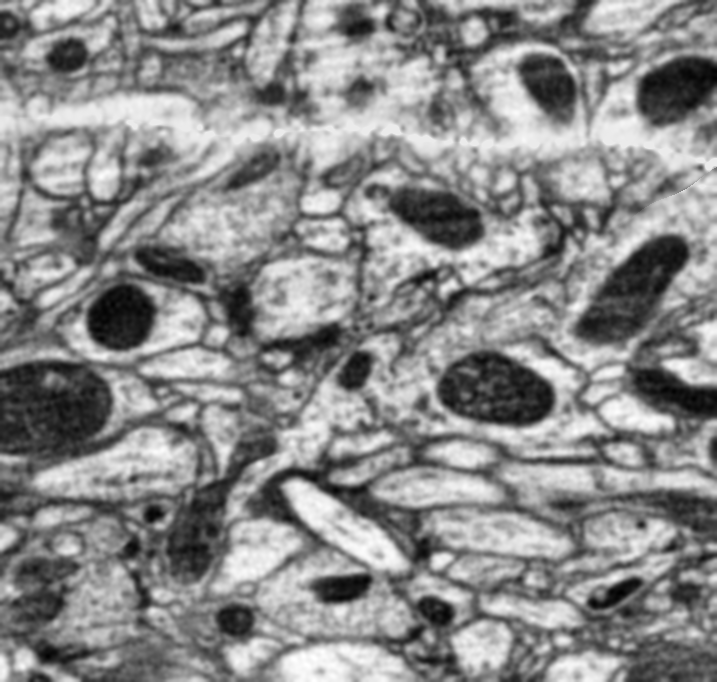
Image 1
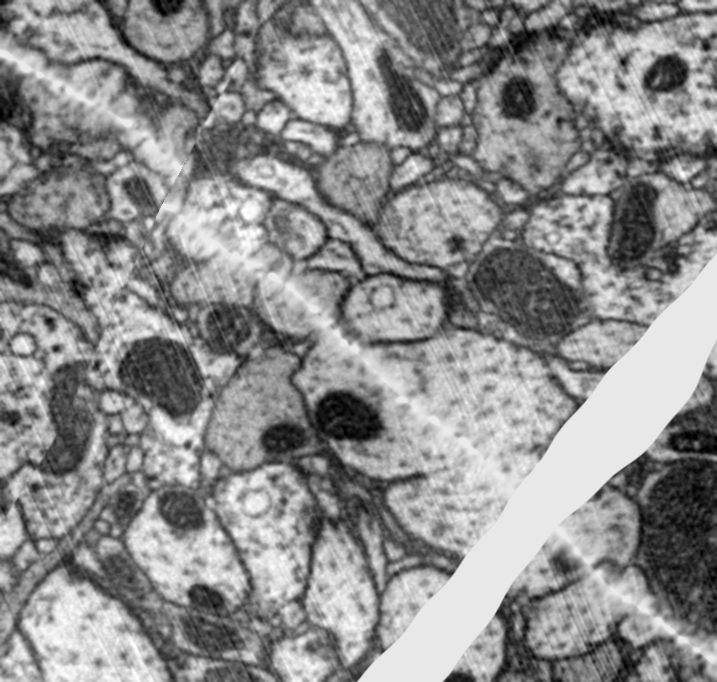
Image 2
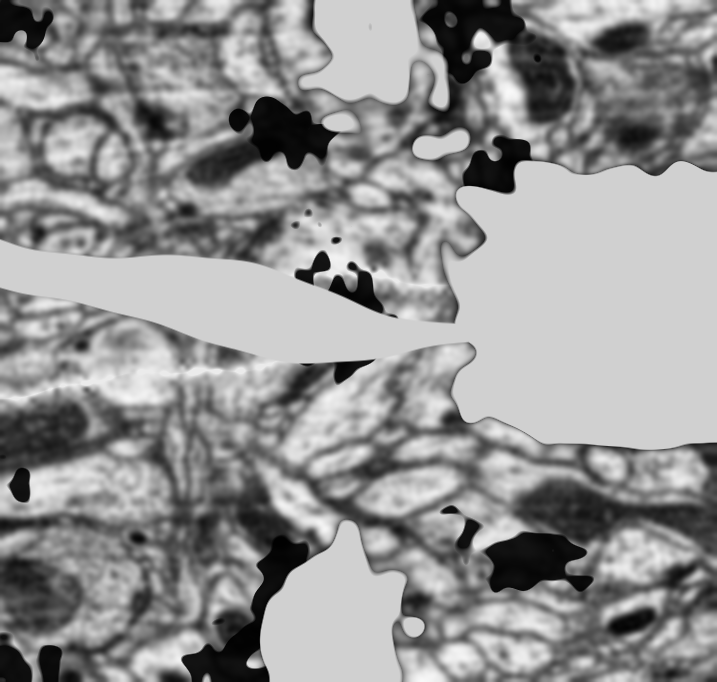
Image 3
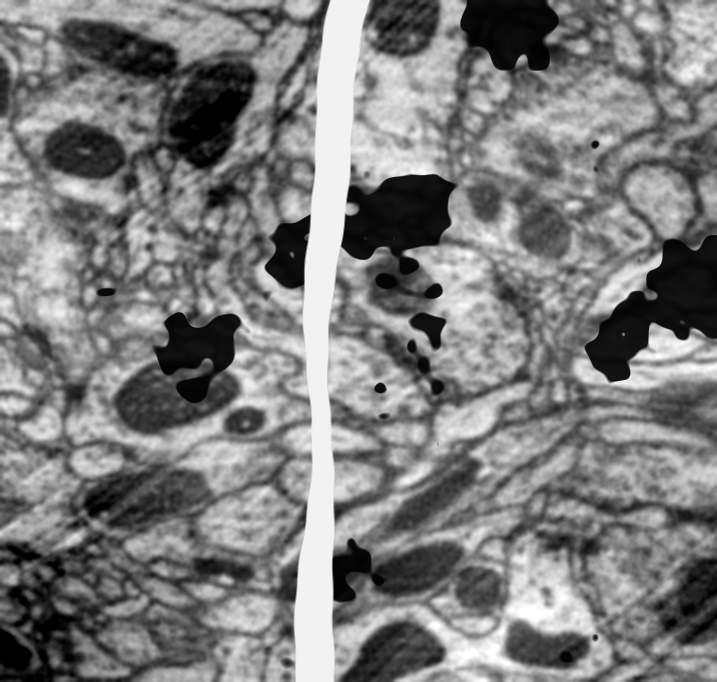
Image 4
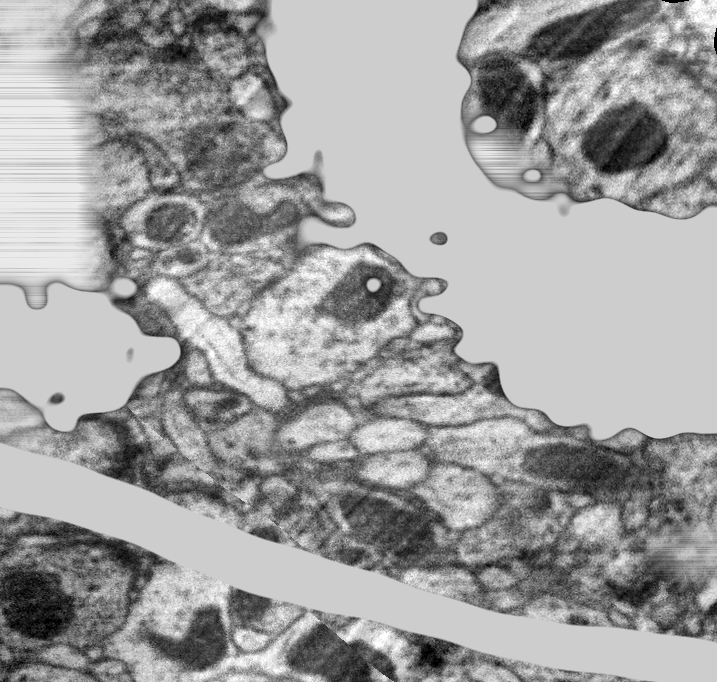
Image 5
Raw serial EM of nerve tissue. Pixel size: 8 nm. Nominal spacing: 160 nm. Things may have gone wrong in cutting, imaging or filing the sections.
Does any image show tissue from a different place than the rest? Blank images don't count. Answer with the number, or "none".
2

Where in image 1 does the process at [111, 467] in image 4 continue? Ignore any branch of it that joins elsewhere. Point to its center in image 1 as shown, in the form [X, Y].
[623, 452]

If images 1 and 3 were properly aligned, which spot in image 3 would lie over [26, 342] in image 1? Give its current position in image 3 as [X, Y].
[31, 370]

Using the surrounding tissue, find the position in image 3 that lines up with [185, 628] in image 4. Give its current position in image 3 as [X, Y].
[523, 640]

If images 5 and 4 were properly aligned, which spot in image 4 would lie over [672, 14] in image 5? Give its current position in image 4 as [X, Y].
[45, 36]

